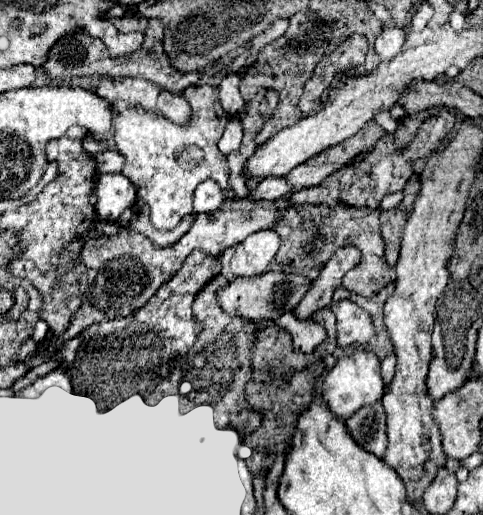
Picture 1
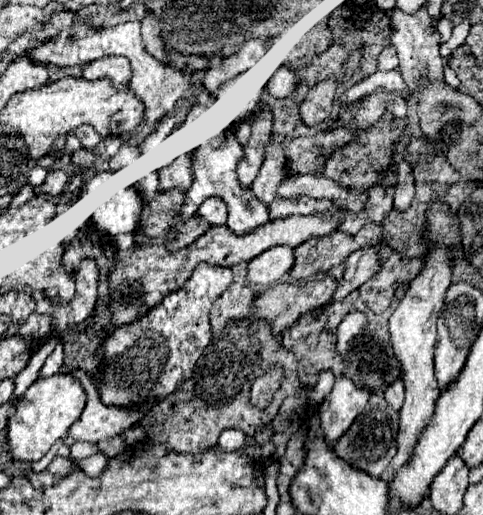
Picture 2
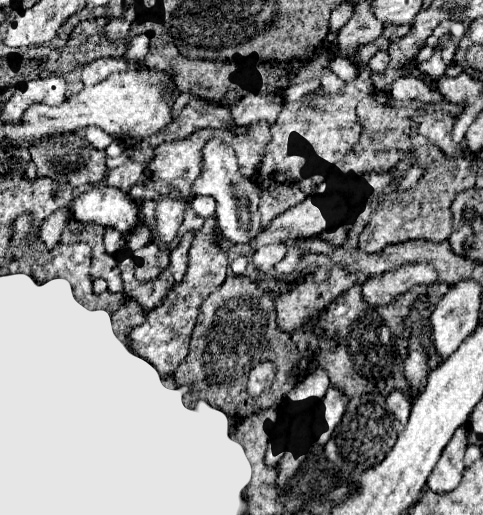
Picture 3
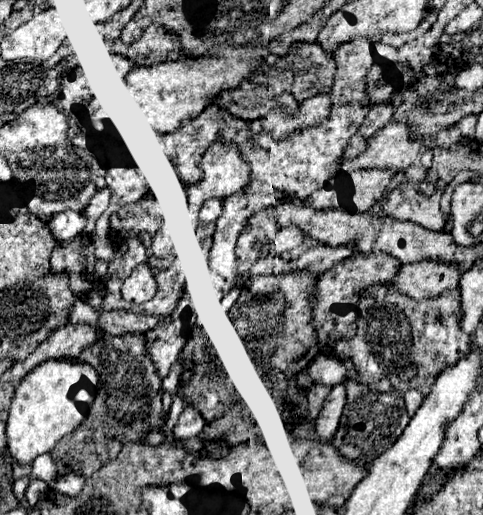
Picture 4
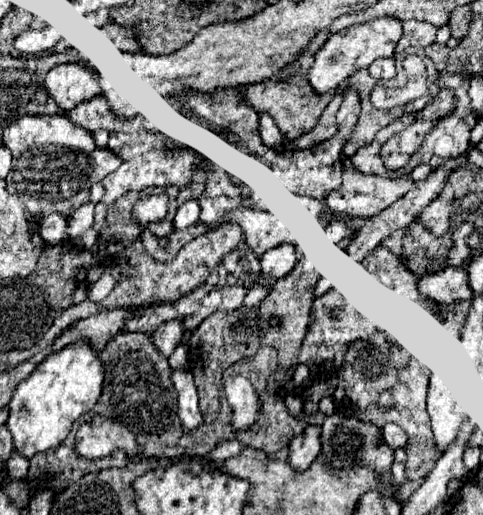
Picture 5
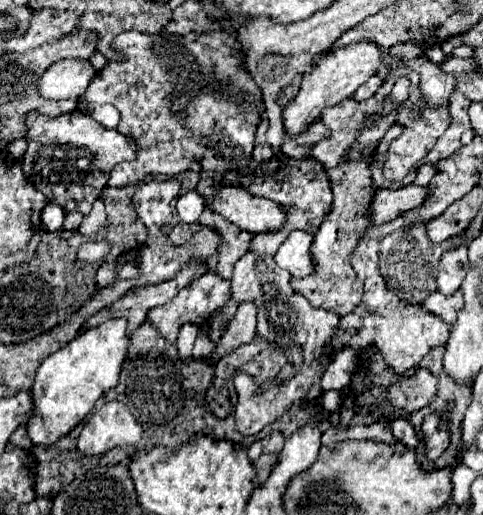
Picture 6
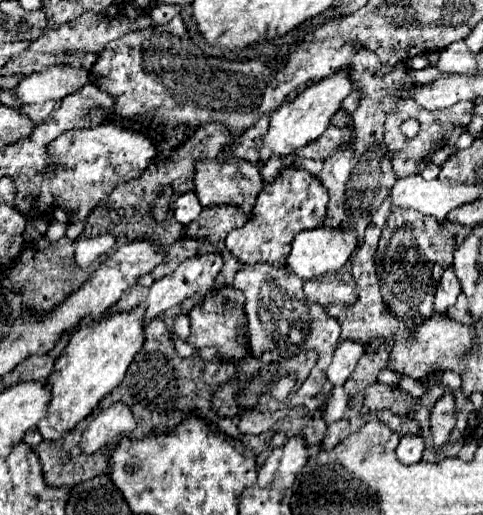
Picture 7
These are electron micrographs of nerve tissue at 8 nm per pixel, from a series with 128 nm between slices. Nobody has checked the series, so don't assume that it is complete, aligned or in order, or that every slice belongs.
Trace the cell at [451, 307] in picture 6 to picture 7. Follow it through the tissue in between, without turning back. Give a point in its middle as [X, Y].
[461, 314]

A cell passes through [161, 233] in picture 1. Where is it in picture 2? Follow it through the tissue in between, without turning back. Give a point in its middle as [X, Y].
[190, 230]

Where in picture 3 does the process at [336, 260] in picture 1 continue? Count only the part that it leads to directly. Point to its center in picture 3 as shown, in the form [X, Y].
[424, 213]

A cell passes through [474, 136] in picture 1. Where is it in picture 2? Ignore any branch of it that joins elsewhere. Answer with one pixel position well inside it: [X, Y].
[412, 327]

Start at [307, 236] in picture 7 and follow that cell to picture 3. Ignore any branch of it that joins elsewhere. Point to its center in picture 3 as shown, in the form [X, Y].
[264, 258]

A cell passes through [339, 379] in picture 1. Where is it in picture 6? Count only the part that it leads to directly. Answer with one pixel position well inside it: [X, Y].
[265, 514]

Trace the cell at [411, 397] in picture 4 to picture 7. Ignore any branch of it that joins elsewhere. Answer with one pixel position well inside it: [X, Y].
[410, 451]

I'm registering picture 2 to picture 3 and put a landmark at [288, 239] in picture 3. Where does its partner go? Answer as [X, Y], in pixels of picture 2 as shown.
[296, 249]

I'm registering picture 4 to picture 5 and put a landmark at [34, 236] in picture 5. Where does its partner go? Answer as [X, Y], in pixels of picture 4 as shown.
[36, 238]

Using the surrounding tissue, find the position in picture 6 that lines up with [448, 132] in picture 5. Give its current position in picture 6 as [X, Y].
[441, 140]

